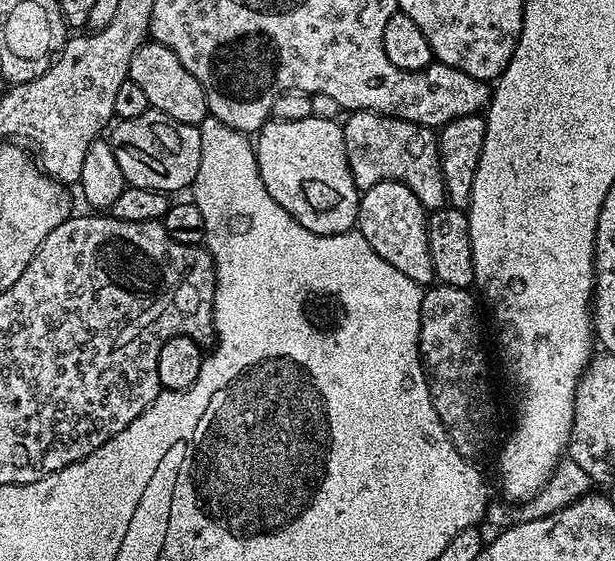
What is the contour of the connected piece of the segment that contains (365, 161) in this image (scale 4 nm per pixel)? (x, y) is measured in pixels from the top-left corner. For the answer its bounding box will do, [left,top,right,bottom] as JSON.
[343,112,445,211]

